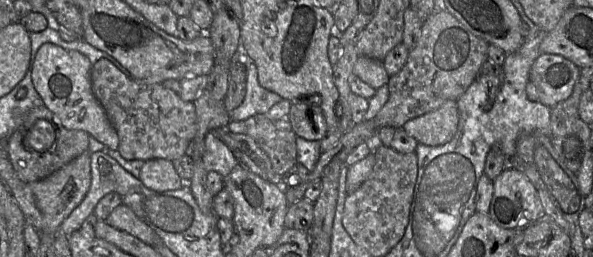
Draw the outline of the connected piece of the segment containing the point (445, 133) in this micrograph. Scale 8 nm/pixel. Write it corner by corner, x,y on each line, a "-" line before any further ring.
448,100
438,109
406,122
402,129
411,137
428,146
441,146
450,142
459,123
456,100

